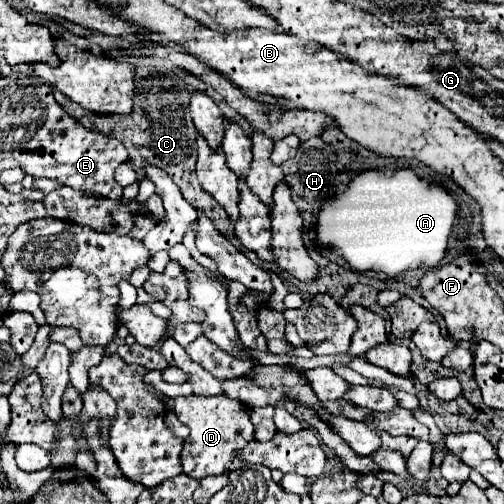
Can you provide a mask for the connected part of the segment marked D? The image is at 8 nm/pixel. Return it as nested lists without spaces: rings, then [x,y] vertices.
[[[176,396],[172,412],[182,424],[190,428],[190,436],[184,440],[182,466],[192,478],[206,478],[222,474],[230,468],[236,454],[254,440],[254,426],[250,420],[250,408],[230,396]]]

